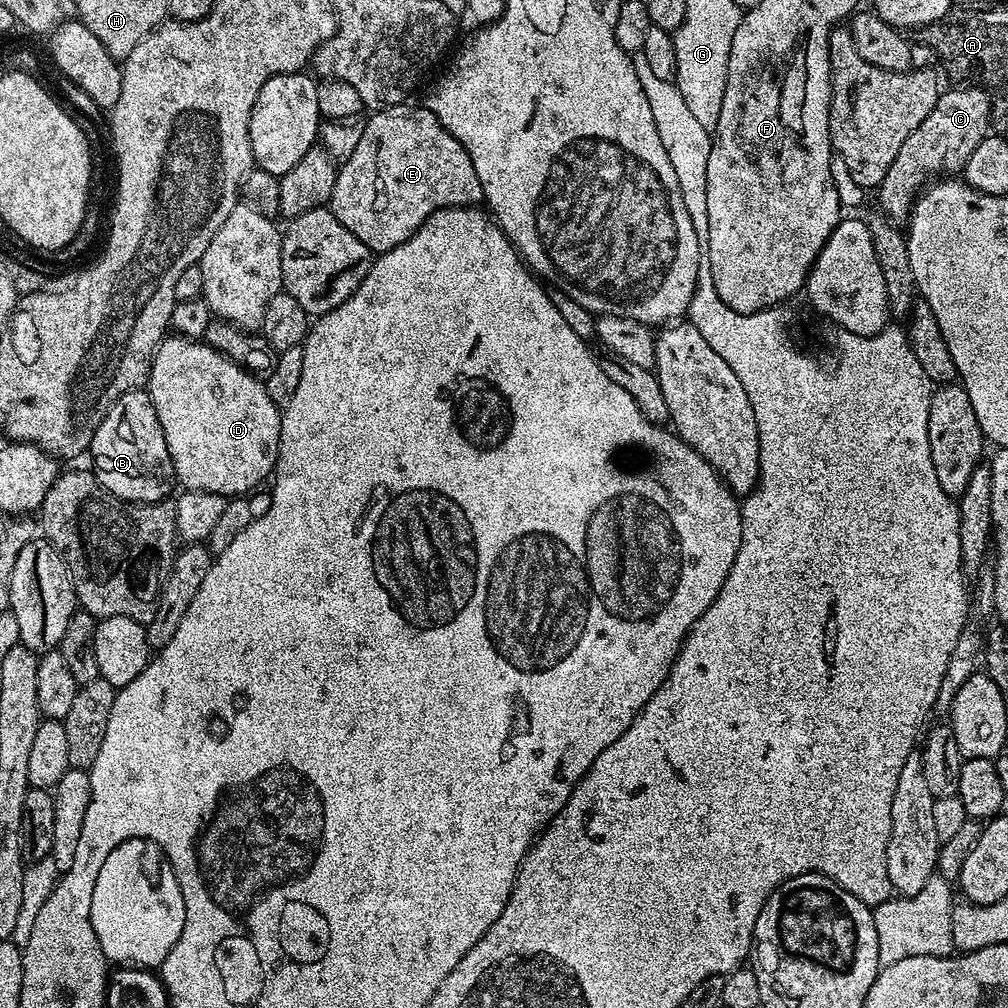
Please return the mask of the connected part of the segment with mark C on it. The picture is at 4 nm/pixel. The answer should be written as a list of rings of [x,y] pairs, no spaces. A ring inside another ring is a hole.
[[[979,86],[952,87],[956,88],[949,92],[948,89],[941,91],[934,110],[930,110],[922,126],[918,126],[918,130],[914,130],[914,134],[910,134],[910,138],[902,142],[894,162],[890,162],[890,170],[886,170],[886,178],[882,178],[878,189],[879,211],[893,222],[904,222],[911,217],[912,205],[929,182],[949,174],[963,173],[978,142],[982,142],[989,135],[992,102],[988,93]]]

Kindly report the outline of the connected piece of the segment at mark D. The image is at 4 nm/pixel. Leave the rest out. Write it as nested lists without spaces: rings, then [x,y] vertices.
[[[169,334],[156,347],[146,391],[158,414],[158,422],[162,422],[166,450],[170,450],[172,470],[181,489],[240,498],[251,488],[258,487],[267,476],[269,479],[273,475],[280,453],[281,409],[264,389],[263,379],[253,376],[200,340]]]

